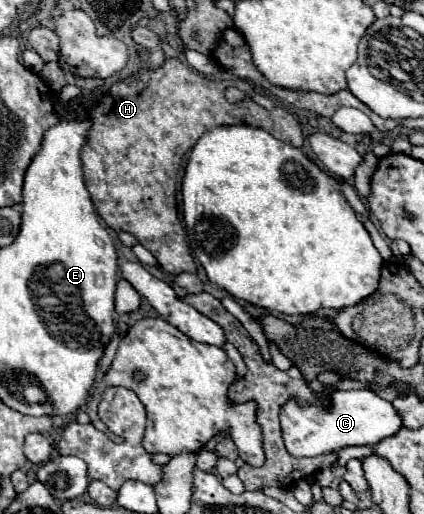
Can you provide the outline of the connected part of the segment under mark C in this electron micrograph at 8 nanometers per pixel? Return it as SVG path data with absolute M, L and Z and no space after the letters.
M334 391L330 403L318 401L308 407L298 407L296 401L288 401L280 413L282 437L286 449L294 457L316 457L328 451L338 451L348 445L376 445L386 437L392 437L402 427L402 415L394 405L374 391Z

